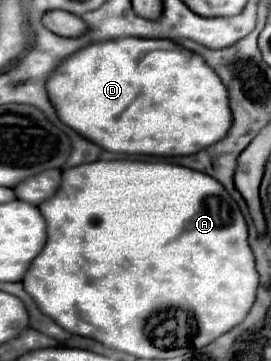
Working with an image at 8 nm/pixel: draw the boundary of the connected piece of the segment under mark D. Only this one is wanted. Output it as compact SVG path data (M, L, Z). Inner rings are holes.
M119 38L119 40L111 40L111 42L93 42L91 46L85 46L83 50L77 50L75 54L71 54L71 58L65 58L57 68L55 74L51 74L51 78L47 80L47 94L51 104L55 106L55 112L59 116L59 120L73 128L75 132L79 132L83 138L87 138L89 142L95 142L97 146L101 146L103 150L109 152L119 152L119 154L149 154L149 156L187 156L187 154L195 154L211 144L215 144L217 140L221 140L229 126L231 126L231 110L229 110L229 102L227 102L227 88L223 86L223 82L219 82L219 76L203 62L203 58L199 58L197 54L191 54L187 48L171 42L171 40L147 40L147 38Z

